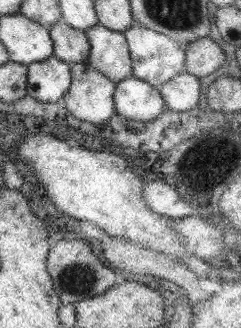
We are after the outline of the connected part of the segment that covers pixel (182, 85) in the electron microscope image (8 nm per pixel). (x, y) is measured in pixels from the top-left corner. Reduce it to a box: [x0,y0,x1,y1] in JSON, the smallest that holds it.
[158,73,200,112]

